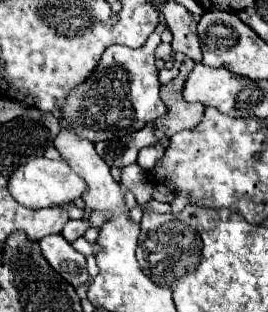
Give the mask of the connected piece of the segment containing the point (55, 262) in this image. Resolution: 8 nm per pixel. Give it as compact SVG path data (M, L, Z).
M61 234L41 238L39 248L41 254L45 254L49 266L53 266L53 270L57 270L71 286L77 288L89 280L85 256L75 252Z

